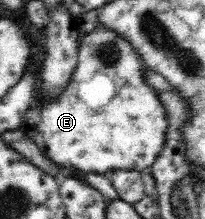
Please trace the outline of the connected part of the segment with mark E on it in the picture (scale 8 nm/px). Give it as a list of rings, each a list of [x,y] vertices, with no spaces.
[[[98,21],[93,31],[82,33],[79,41],[77,69],[63,96],[59,100],[47,102],[45,106],[38,106],[36,98],[33,98],[33,104],[25,112],[20,129],[27,137],[33,138],[45,158],[51,158],[52,162],[104,175],[116,170],[141,173],[153,166],[167,138],[175,130],[160,94],[149,85],[148,74],[151,69],[141,59],[132,42],[116,30],[107,28],[101,21]]]

